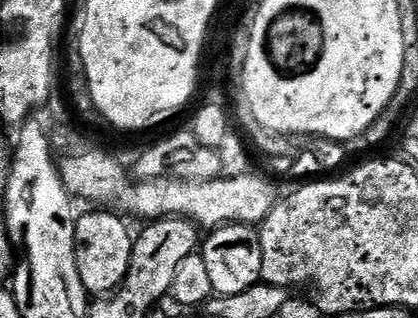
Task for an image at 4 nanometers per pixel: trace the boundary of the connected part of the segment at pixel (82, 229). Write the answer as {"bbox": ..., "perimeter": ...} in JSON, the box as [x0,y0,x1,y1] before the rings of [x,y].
{"bbox":[75,209,133,297],"perimeter":[[[107,209],[91,210],[95,211],[88,215],[80,214],[75,221],[77,273],[81,273],[81,281],[87,292],[95,297],[107,297],[122,287],[127,270],[131,268],[133,235],[127,232],[127,227],[118,219],[118,214]]]}

